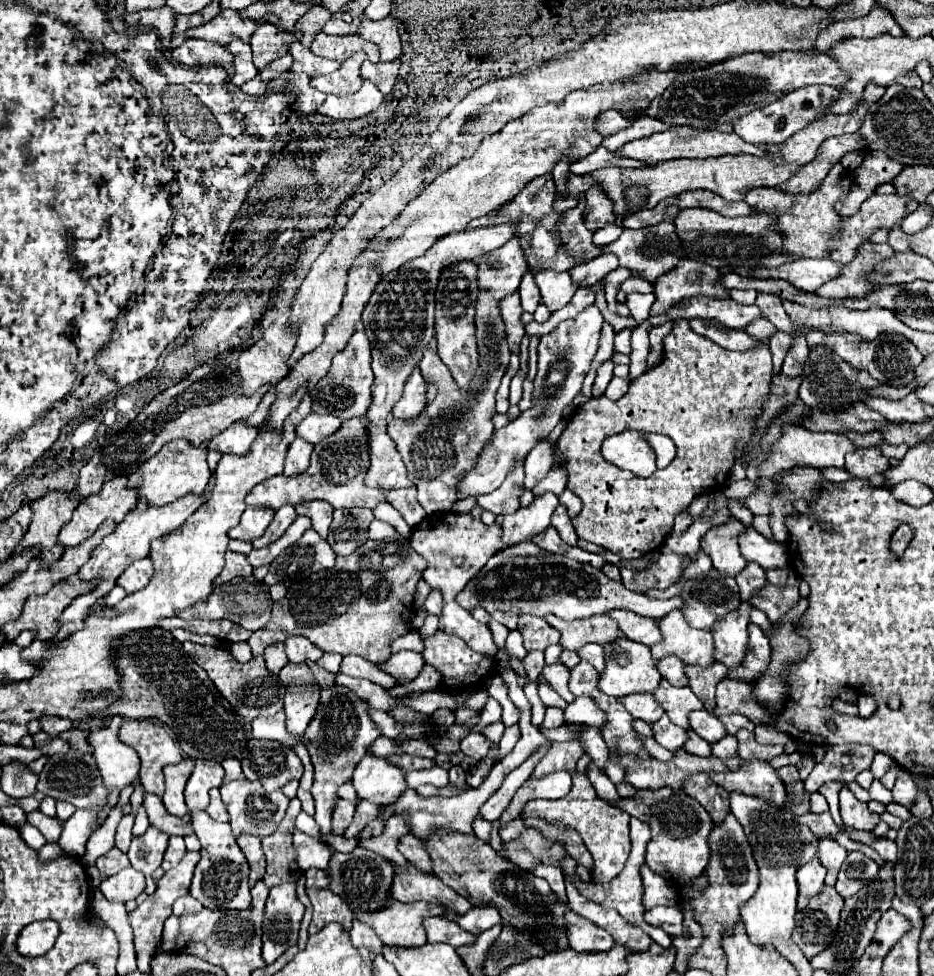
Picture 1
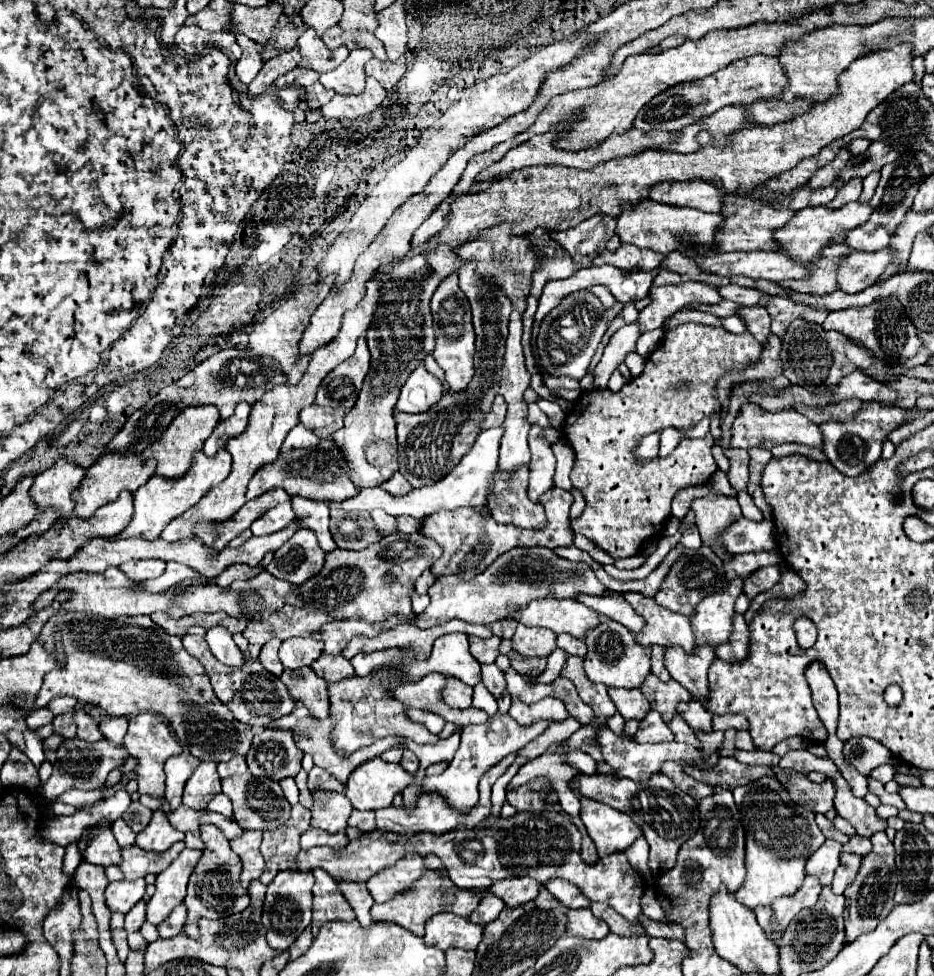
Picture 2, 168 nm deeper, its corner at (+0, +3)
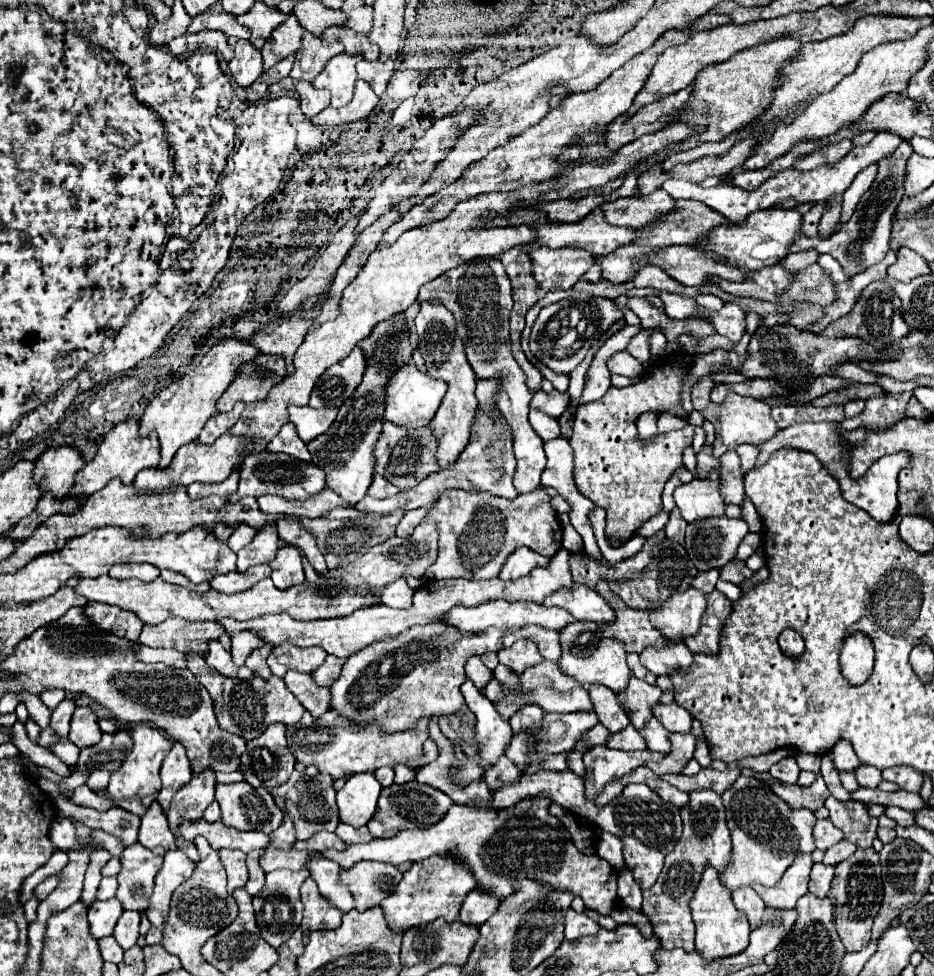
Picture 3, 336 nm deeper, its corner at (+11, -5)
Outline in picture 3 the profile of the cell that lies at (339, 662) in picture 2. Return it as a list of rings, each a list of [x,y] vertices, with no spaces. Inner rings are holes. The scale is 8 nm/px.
[[[328,655],[326,661],[316,671],[312,671],[312,679],[320,687],[330,687],[340,677],[340,669],[344,663],[346,663],[346,659],[340,659],[336,655]]]

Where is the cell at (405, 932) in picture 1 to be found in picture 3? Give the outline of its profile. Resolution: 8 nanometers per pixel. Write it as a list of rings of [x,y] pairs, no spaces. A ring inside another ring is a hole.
[[[432,855],[432,857],[424,859],[422,863],[414,863],[404,873],[396,891],[392,895],[388,895],[380,903],[380,907],[384,911],[384,917],[390,925],[390,929],[404,935],[406,931],[410,931],[422,923],[430,923],[438,917],[444,917],[448,923],[458,919],[460,907],[462,907],[466,895],[474,887],[476,887],[476,881],[466,867],[458,865],[454,859],[442,859],[438,855]]]

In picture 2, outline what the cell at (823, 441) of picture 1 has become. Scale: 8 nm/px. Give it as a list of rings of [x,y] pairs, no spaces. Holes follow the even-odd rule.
[[[745,403],[739,409],[737,419],[733,421],[731,427],[731,447],[739,447],[739,449],[751,449],[751,447],[763,447],[763,449],[771,449],[773,445],[779,443],[801,443],[801,445],[809,445],[815,449],[821,449],[821,431],[815,423],[811,423],[805,415],[797,413],[793,407],[781,409],[777,413],[765,411],[763,407],[759,407],[757,403]]]

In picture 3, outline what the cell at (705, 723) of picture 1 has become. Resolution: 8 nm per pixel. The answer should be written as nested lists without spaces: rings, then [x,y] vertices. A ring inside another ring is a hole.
[[[670,703],[670,705],[656,705],[654,709],[654,717],[670,731],[670,733],[690,733],[692,729],[692,715],[676,705],[676,703]]]

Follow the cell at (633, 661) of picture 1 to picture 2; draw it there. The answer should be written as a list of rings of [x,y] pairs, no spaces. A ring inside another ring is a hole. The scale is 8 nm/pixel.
[[[603,619],[599,627],[587,631],[585,643],[589,649],[585,655],[585,673],[595,683],[603,683],[607,687],[633,689],[641,687],[645,677],[651,673],[651,649],[639,645],[627,627],[619,625],[613,619]]]

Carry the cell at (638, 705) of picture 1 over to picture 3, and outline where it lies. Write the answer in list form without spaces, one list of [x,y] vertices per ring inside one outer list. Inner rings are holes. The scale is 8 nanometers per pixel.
[[[592,685],[592,687],[588,687],[588,691],[590,691],[592,703],[594,703],[594,711],[604,727],[608,727],[612,733],[616,733],[616,731],[622,731],[630,723],[628,713],[618,703],[614,691],[610,691],[604,685]]]

